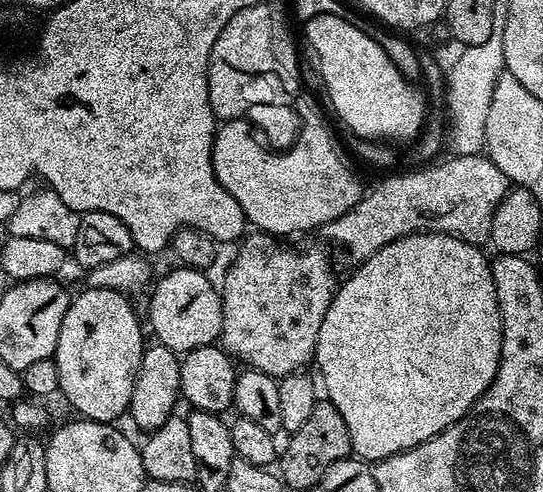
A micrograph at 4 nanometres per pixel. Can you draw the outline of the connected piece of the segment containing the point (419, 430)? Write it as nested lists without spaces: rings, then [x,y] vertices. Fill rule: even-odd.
[[[421,232],[418,234],[408,234],[405,238],[399,238],[394,240],[390,244],[386,244],[378,252],[374,252],[374,256],[370,256],[364,262],[359,263],[355,267],[356,271],[349,276],[348,279],[339,283],[338,289],[335,294],[332,295],[332,303],[330,308],[326,312],[326,320],[322,320],[322,328],[318,332],[318,340],[316,341],[316,352],[314,355],[314,366],[320,369],[319,381],[322,383],[322,390],[326,393],[327,401],[334,404],[334,408],[338,408],[338,412],[342,412],[342,420],[346,420],[346,432],[350,432],[350,444],[352,445],[352,454],[355,457],[369,463],[380,464],[383,463],[385,458],[394,456],[395,454],[401,454],[404,450],[414,448],[418,444],[422,444],[426,440],[430,440],[434,436],[438,436],[446,428],[450,428],[457,420],[462,416],[466,416],[466,412],[469,408],[478,401],[481,396],[486,392],[486,388],[490,388],[490,384],[494,380],[494,376],[498,372],[498,364],[500,363],[500,353],[502,352],[502,320],[500,319],[500,305],[498,304],[498,296],[496,295],[496,285],[494,284],[494,276],[492,275],[492,264],[489,255],[484,255],[482,251],[476,247],[476,244],[472,242],[463,242],[461,238],[455,238],[449,234],[430,234],[427,232]]]

